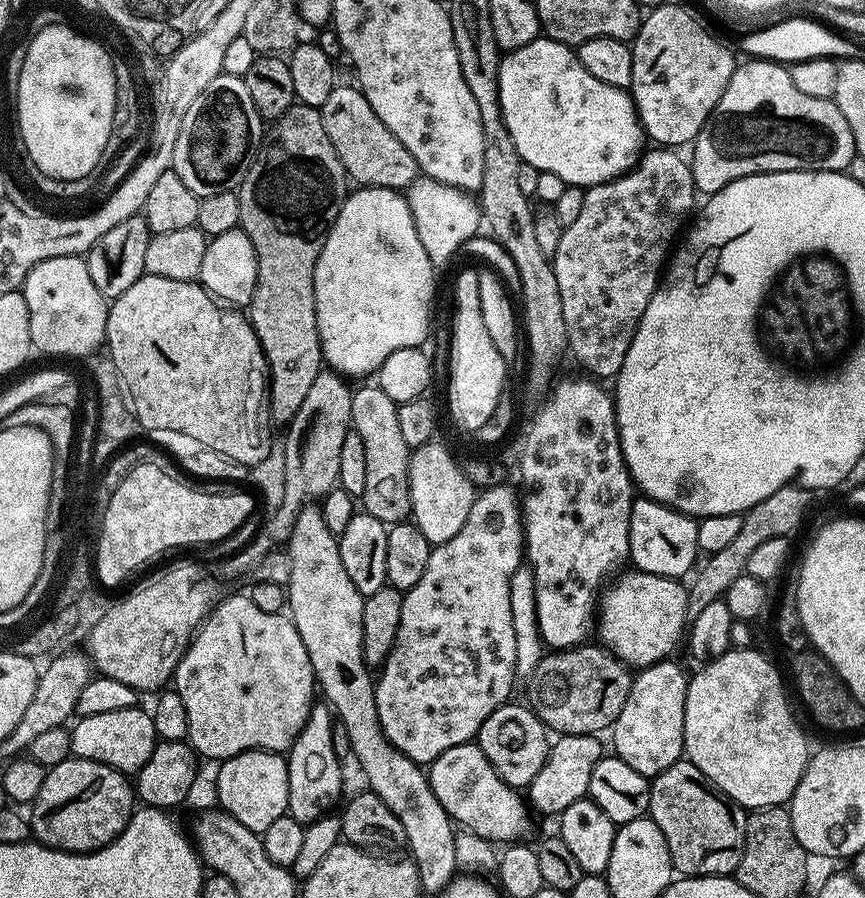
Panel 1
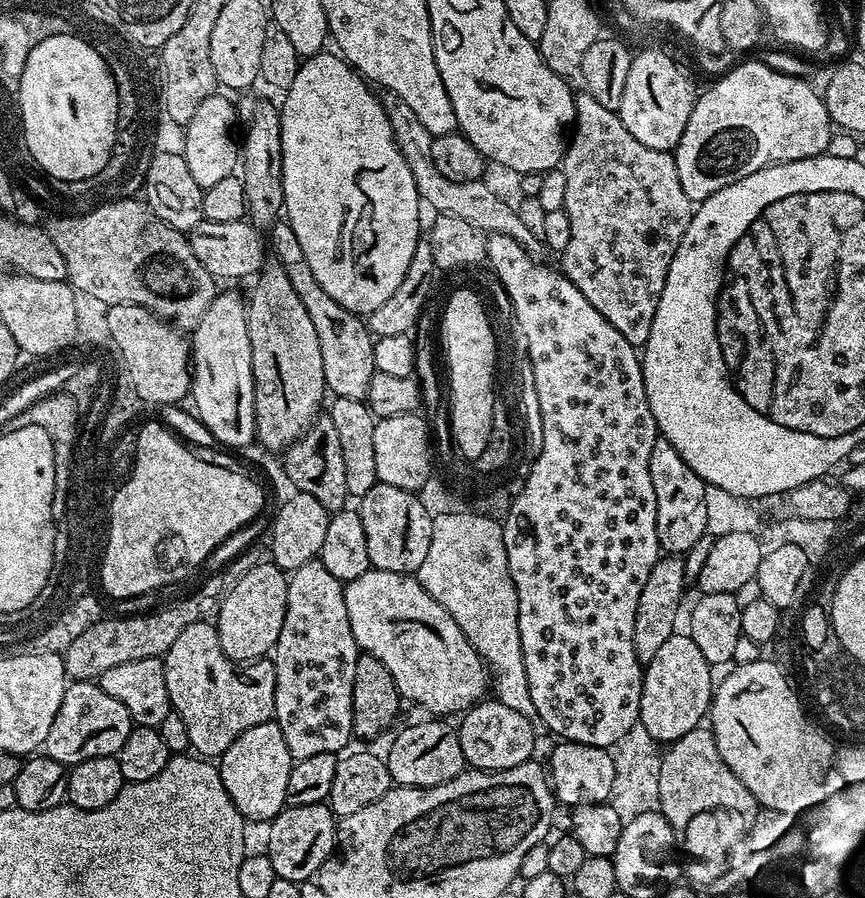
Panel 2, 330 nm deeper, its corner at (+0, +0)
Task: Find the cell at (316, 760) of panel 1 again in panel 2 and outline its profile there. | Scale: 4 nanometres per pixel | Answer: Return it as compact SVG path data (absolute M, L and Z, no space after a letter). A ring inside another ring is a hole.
M319 558L306 562L288 576L286 618L274 649L274 719L282 730L282 738L286 738L293 761L310 758L314 754L340 754L349 747L348 740L353 739L352 695L357 655L354 630L350 630L350 618L346 618L344 584L334 578L326 566L322 566Z

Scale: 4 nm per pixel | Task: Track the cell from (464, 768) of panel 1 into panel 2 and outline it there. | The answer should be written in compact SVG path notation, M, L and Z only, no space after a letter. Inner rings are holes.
M424 718L421 724L412 724L404 728L392 740L386 751L388 769L393 781L405 788L433 788L450 782L466 765L462 754L462 742L459 731L448 725L444 718Z

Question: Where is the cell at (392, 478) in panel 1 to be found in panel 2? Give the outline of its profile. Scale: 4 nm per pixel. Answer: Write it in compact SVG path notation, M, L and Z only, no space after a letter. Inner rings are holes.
M277 222L270 229L270 252L274 259L286 270L298 298L302 298L302 306L306 306L306 314L310 314L310 322L314 322L314 330L318 330L318 346L322 350L322 370L324 371L325 389L333 397L354 398L364 400L368 394L370 378L375 374L374 337L368 331L368 325L357 313L346 310L322 290L318 278L314 278L314 270L310 262L306 262L306 253L298 243L298 234L286 222Z

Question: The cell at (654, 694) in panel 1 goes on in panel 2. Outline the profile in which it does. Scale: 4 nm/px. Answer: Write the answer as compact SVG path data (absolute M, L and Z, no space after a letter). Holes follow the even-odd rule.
M677 634L666 638L658 654L654 654L654 658L650 658L644 668L639 721L650 738L657 742L671 742L682 738L682 734L690 734L690 730L701 727L703 720L700 719L703 716L705 719L712 707L712 672L713 665L702 658L702 650L698 650L691 636Z

